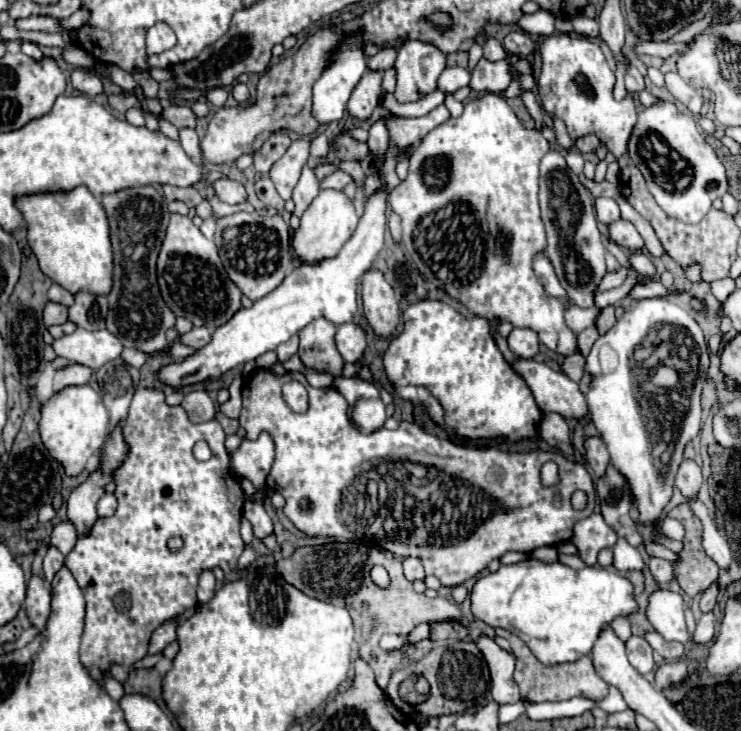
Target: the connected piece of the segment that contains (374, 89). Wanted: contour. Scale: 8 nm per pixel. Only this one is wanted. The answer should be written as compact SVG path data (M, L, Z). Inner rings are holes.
M368 71L356 85L356 89L350 95L348 101L348 113L360 121L368 119L372 111L378 107L380 97L382 97L382 73L378 71Z

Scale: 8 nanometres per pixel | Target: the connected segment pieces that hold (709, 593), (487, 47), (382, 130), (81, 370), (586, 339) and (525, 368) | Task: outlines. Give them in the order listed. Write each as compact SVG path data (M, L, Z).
M714 581L704 593L702 593L702 601L700 601L700 609L702 613L708 613L714 609L716 601L718 601L718 595L720 595L720 587L718 587L718 581Z
M488 37L486 43L484 43L484 57L488 61L498 61L498 59L504 59L506 57L506 51L504 51L504 47L496 39Z
M378 119L372 127L370 127L370 139L368 139L368 147L376 157L382 157L388 149L388 127L386 127L386 119Z
M70 363L68 367L56 371L54 377L54 393L58 393L60 389L68 387L68 385L84 385L88 383L92 377L92 369L86 365L78 365L78 363Z
M596 327L584 329L582 333L578 333L578 349L580 349L584 355L588 355L590 349L592 349L592 345L594 345L594 341L596 341L598 337L600 337L600 335L598 335Z
M520 359L512 367L530 385L534 399L544 413L554 411L566 419L578 421L588 415L584 393L578 383L562 371L554 371L546 363L536 363L534 359Z

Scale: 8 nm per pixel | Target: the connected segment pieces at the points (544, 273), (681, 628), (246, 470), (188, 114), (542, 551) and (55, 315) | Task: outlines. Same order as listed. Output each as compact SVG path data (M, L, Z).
M544 253L536 255L536 259L534 259L534 273L536 273L538 281L542 283L542 287L544 287L544 291L546 291L548 295L566 301L564 287L560 285L558 277L556 277L556 273L554 273L554 267L552 267L552 263L548 261L548 257L546 257Z
M658 587L648 597L646 617L652 623L652 627L666 641L686 643L690 639L690 633L686 629L686 619L684 619L684 597L682 597L682 593L674 593L674 591Z
M260 433L256 441L244 439L238 451L230 455L230 469L244 479L250 479L252 485L256 487L256 495L252 501L264 503L266 499L266 477L268 469L272 467L274 461L274 441L270 433Z
M172 105L168 109L162 109L162 113L154 115L154 117L174 123L178 129L182 129L182 127L196 127L194 113L188 109L188 105Z
M540 547L540 549L534 549L530 553L530 557L544 561L544 563L554 563L554 561L558 561L558 551L556 551L556 547Z
M48 303L44 309L44 325L62 325L68 321L68 309L58 303Z

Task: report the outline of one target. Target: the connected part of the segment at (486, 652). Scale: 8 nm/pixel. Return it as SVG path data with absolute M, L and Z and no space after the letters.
M482 635L478 639L478 649L482 651L488 667L490 667L490 677L492 677L492 699L498 705L506 705L506 703L518 703L522 701L518 685L512 679L514 673L514 665L516 665L516 657L512 653L502 651L490 637Z

